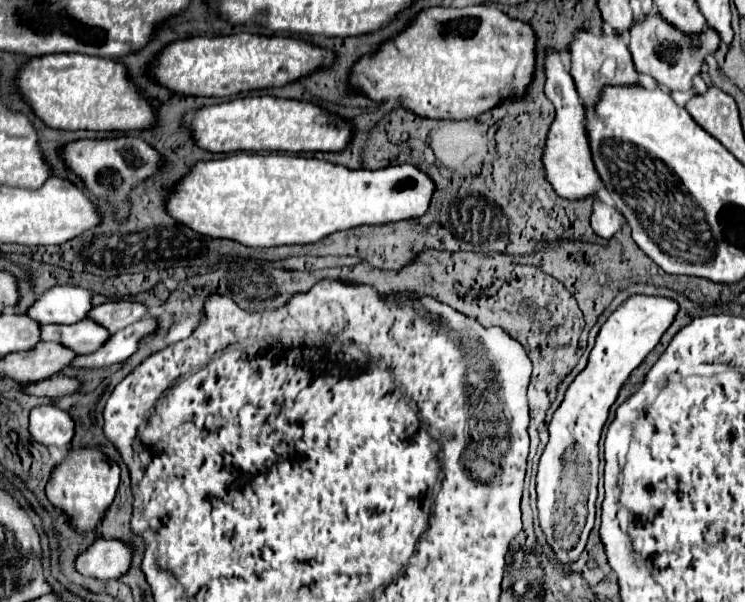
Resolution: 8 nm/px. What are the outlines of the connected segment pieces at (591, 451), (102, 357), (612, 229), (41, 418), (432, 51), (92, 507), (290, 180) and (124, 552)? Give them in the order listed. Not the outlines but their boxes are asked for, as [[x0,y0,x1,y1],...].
[[537,296,677,562],[71,318,157,368],[593,200,625,240],[29,404,75,450],[351,6,535,120],[47,448,121,532],[167,152,433,248],[77,538,133,580]]

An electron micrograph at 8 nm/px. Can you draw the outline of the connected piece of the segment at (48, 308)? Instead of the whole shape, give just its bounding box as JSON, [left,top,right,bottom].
[27,286,93,324]

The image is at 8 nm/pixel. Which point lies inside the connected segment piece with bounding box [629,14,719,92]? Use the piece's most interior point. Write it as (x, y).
(673, 60)

